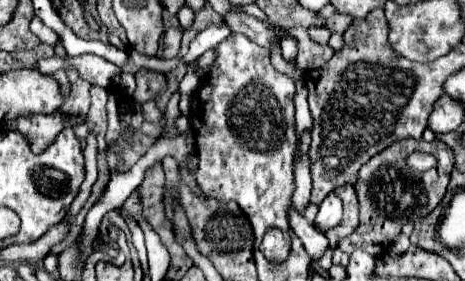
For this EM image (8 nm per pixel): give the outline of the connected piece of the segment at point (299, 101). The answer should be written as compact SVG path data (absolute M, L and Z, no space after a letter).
M302 81L296 83L296 95L294 95L294 105L296 105L296 129L298 129L298 137L304 129L312 129L312 119L310 119L310 111L308 111L308 101L306 101L306 87Z

